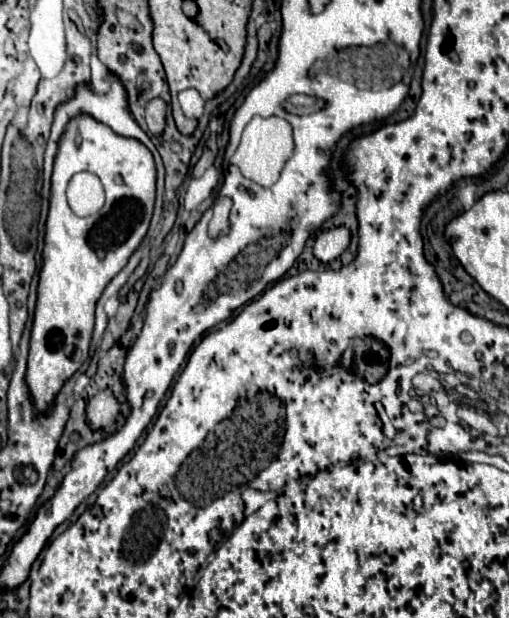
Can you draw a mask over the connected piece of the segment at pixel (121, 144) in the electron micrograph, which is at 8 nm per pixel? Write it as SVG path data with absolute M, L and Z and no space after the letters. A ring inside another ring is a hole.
M90 115L74 117L68 123L66 133L60 139L58 155L54 161L52 173L52 195L50 195L50 213L46 221L46 237L44 237L44 261L40 271L38 285L38 303L34 313L32 337L30 337L30 353L28 353L28 369L26 369L26 385L30 391L32 405L38 413L48 413L54 405L54 399L62 385L82 367L88 359L92 329L94 329L94 305L102 295L104 287L112 281L112 277L128 263L130 255L142 243L156 201L156 165L152 153L136 139L120 137L110 127L94 121ZM88 171L94 173L106 191L106 205L102 207L98 217L78 217L72 213L66 201L66 187L74 173Z

